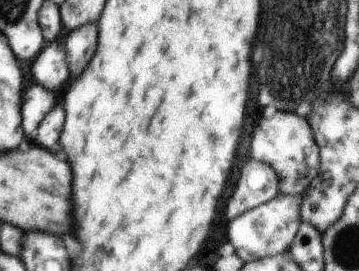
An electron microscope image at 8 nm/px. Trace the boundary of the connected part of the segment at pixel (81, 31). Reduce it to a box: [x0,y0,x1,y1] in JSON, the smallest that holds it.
[64,22,99,84]

